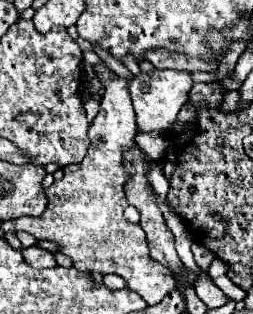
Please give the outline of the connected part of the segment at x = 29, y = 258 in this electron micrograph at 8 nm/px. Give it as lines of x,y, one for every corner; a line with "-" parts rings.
36,245
22,249
22,255
24,255
24,261
28,265
36,267
36,269
44,269
44,267
54,267
56,265
52,253
50,251
44,251
44,249
36,247

